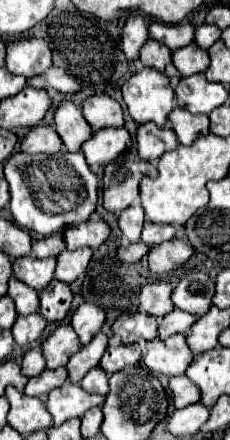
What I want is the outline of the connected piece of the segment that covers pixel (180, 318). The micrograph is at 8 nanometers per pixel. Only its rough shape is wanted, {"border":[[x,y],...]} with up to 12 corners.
{"border":[[182,309],[160,319],[160,339],[186,335],[196,315]]}

